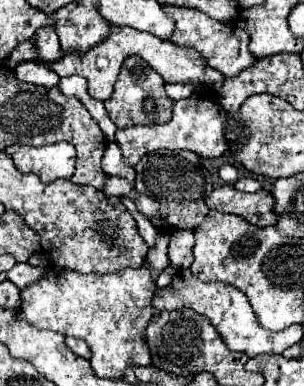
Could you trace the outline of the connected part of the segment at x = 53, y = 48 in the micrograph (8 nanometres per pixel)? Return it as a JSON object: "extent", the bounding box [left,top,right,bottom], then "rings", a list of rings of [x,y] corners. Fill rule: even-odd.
{"extent":[32,25,62,63],"rings":[[[52,25],[38,29],[32,35],[32,41],[38,51],[36,63],[54,63],[54,61],[62,59],[62,49],[60,49],[60,43],[58,43],[58,37],[56,37]]]}

